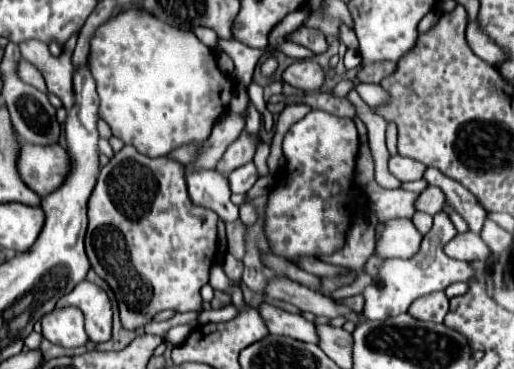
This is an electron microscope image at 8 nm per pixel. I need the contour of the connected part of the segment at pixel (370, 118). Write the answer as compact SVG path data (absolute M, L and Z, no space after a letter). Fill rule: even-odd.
M352 89L348 93L348 101L356 107L356 115L364 121L364 125L368 129L368 141L370 141L374 163L378 167L386 169L386 159L388 159L388 149L386 149L386 121L380 115L372 113L372 109L360 99L360 95L356 93L356 89Z

